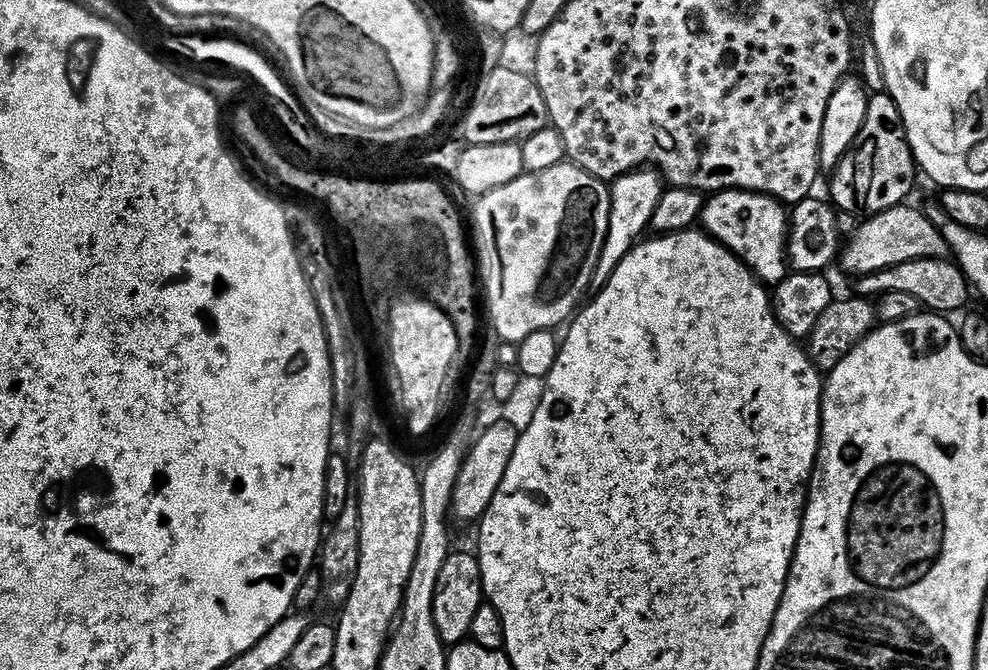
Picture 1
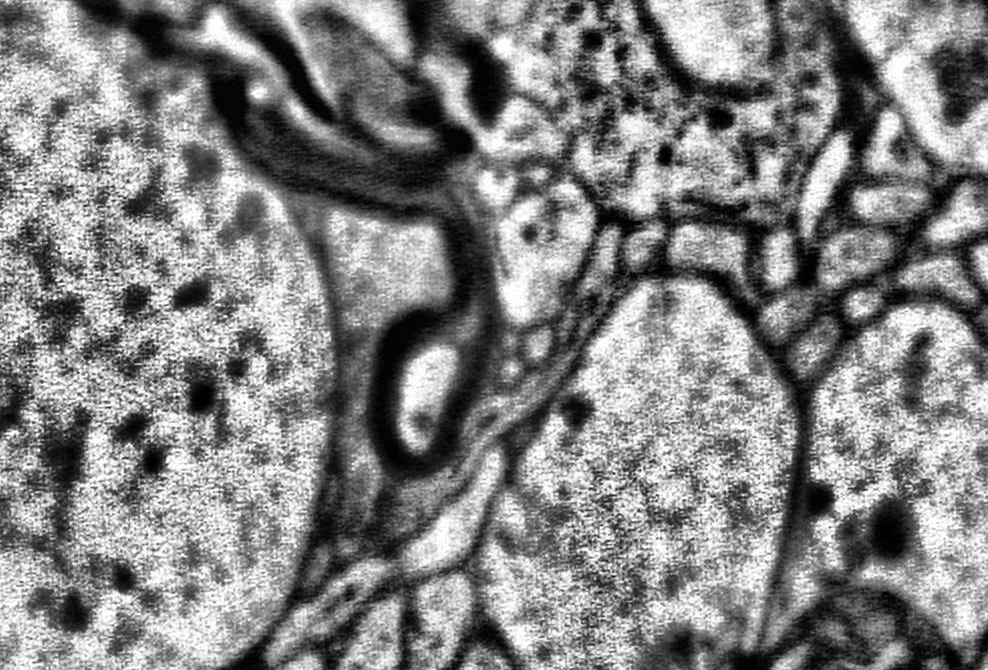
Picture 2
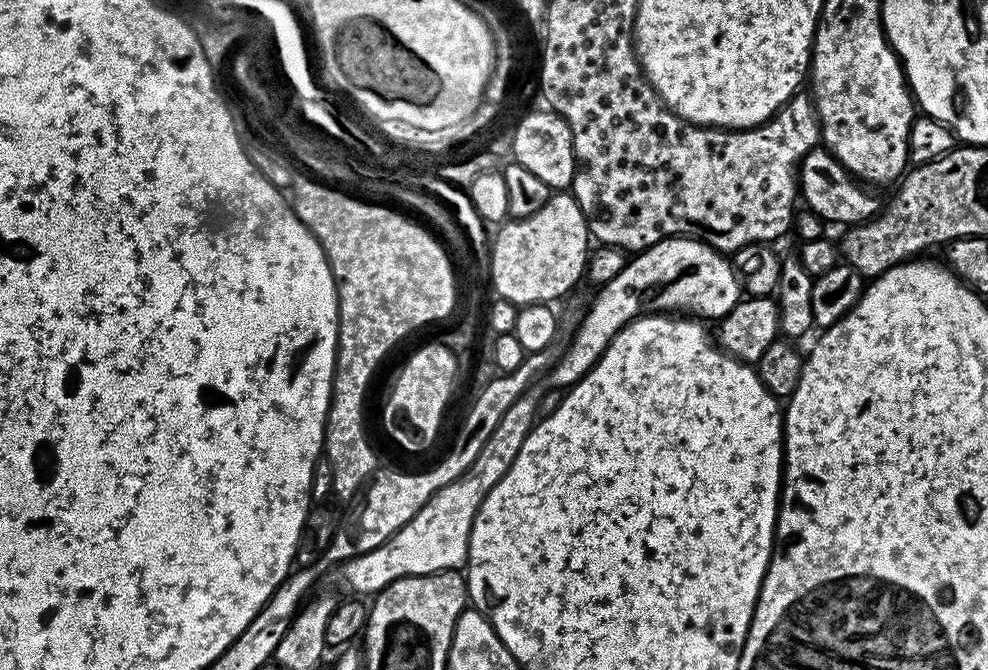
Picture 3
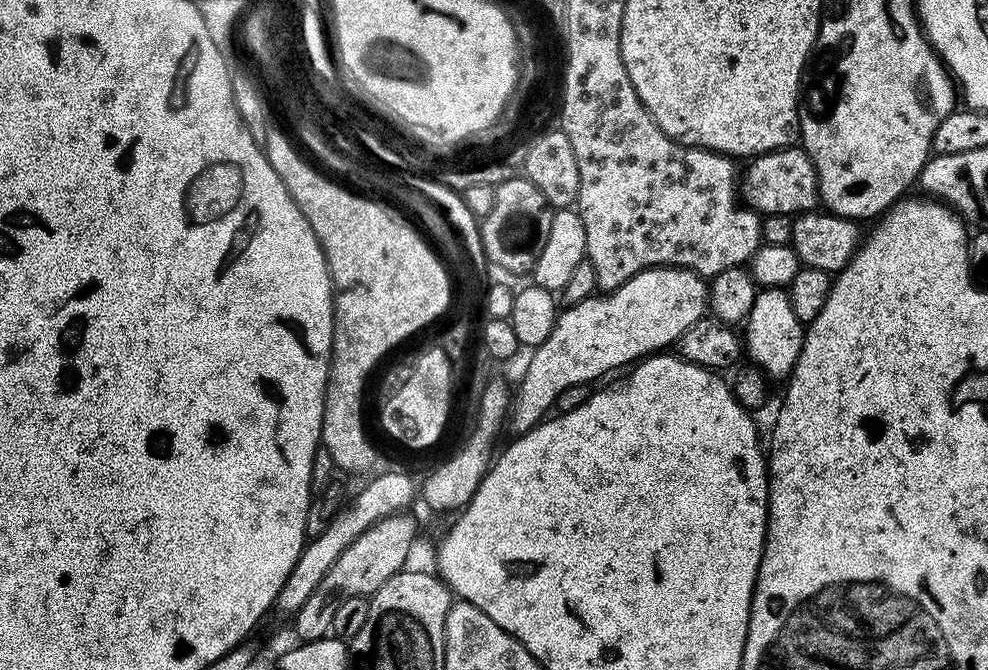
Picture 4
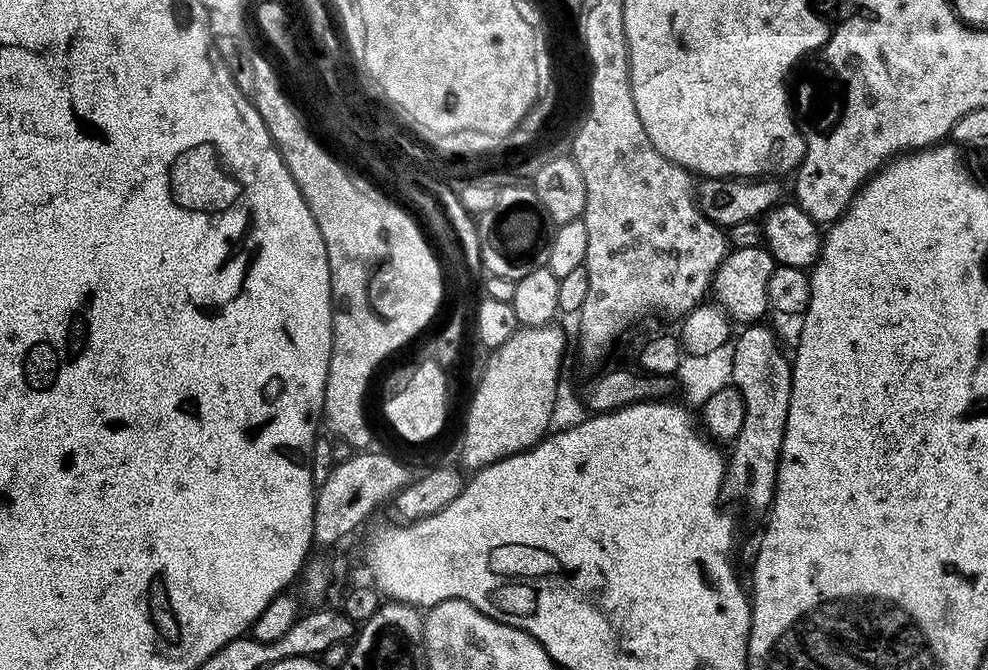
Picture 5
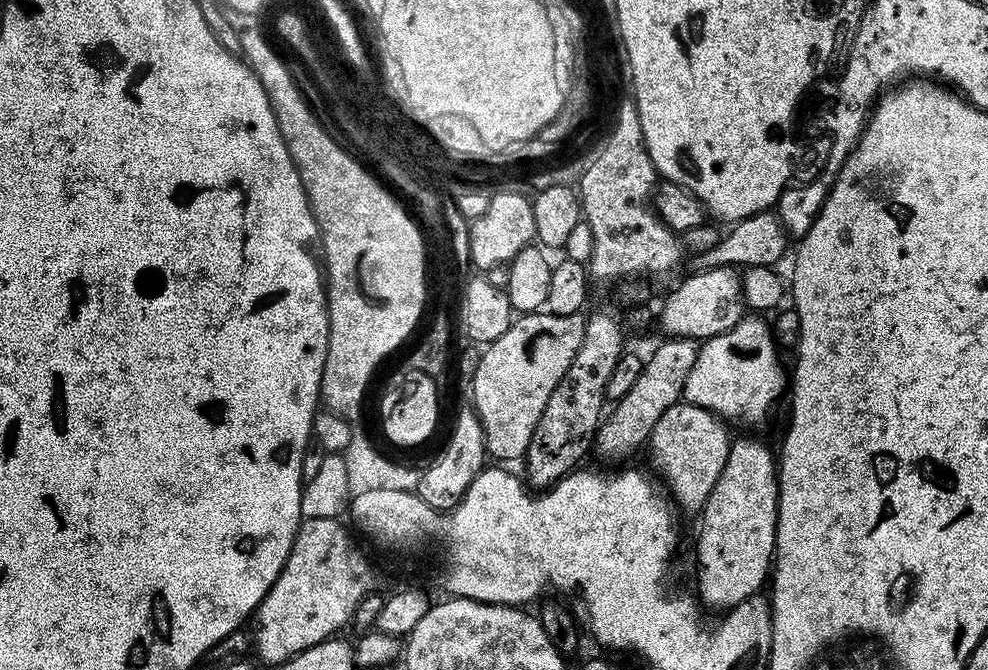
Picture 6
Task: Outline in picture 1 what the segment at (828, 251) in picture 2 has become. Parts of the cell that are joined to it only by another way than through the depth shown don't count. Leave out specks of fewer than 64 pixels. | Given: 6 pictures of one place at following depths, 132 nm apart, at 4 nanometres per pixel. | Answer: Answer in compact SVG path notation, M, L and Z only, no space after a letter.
M911 203L896 204L878 214L861 219L856 230L847 237L838 256L838 264L853 277L865 276L867 272L877 272L886 266L906 262L910 258L949 255L948 243L919 207L911 208Z

